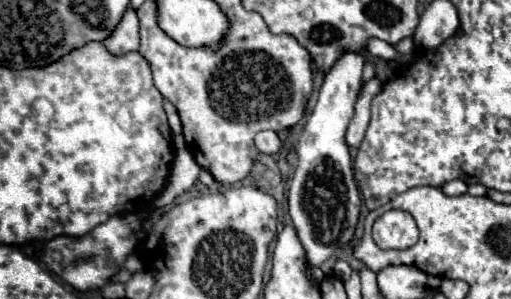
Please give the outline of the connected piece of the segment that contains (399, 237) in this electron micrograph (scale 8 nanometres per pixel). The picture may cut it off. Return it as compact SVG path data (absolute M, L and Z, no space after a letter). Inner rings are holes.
M402 210L384 212L374 222L374 242L382 250L402 250L418 242L418 228L414 218Z

